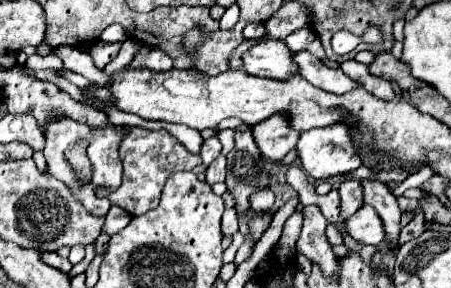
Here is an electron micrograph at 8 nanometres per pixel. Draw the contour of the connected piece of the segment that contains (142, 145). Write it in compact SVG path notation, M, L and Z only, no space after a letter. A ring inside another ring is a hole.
M131 128L127 138L121 142L119 154L123 160L123 184L115 192L107 192L105 188L99 188L99 196L107 194L111 204L121 206L131 216L141 216L159 204L161 190L173 172L191 170L203 162L199 154L187 152L187 148L167 130L153 132L143 128Z

